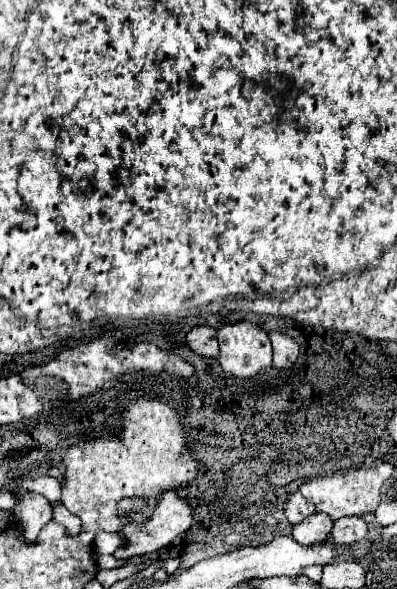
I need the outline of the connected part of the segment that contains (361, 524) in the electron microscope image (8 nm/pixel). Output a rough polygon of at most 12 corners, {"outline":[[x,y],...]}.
{"outline":[[363,516],[335,520],[331,540],[339,546],[355,544],[369,532]]}

